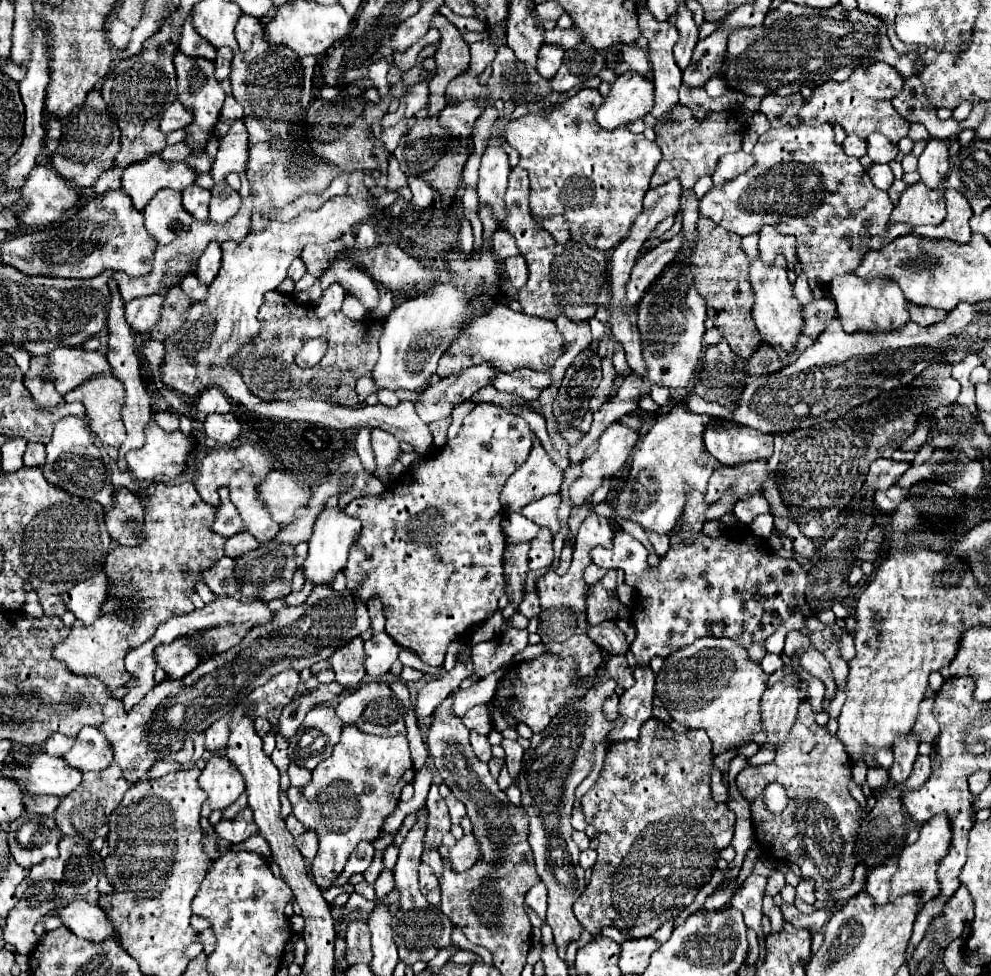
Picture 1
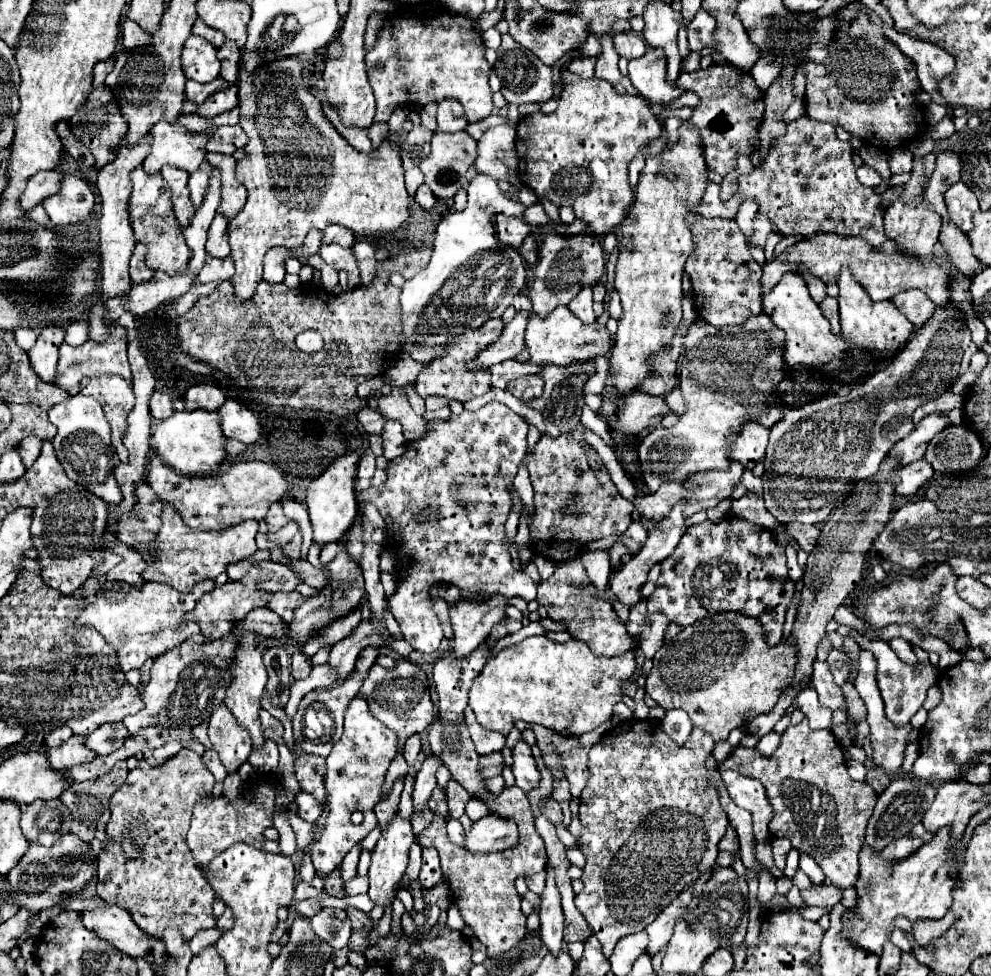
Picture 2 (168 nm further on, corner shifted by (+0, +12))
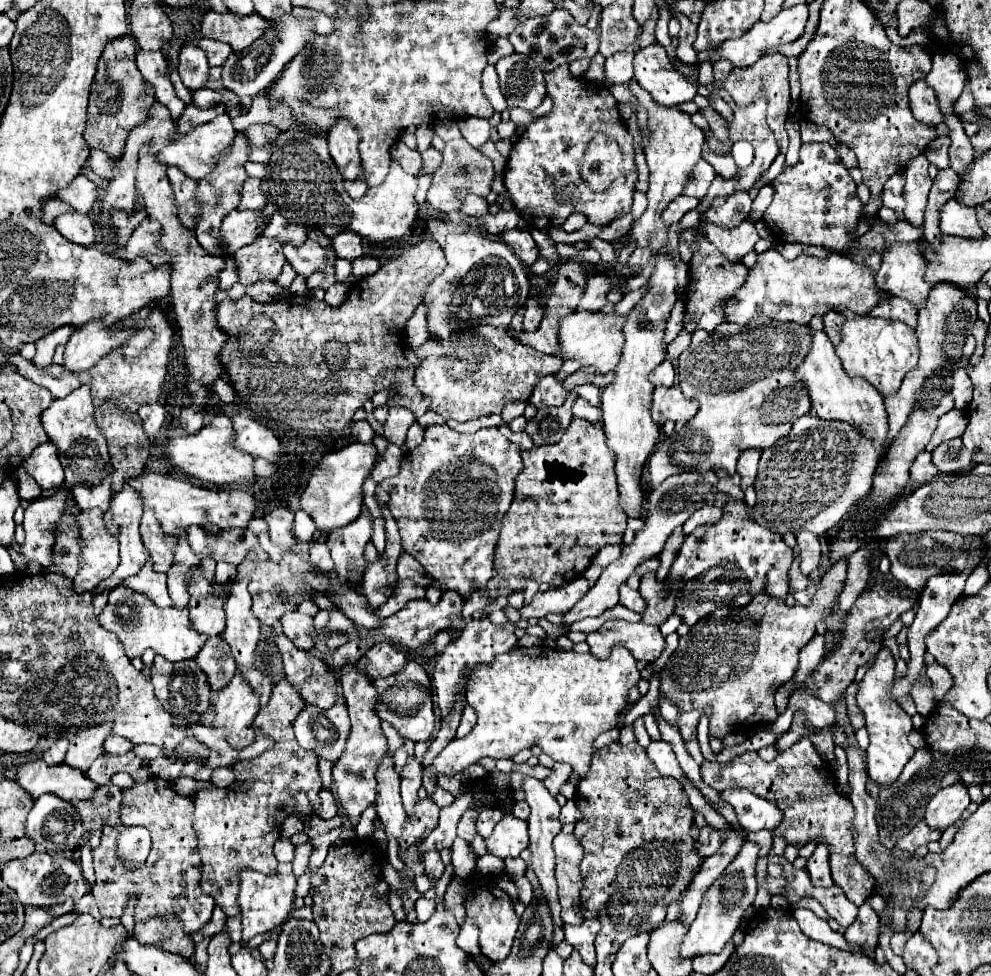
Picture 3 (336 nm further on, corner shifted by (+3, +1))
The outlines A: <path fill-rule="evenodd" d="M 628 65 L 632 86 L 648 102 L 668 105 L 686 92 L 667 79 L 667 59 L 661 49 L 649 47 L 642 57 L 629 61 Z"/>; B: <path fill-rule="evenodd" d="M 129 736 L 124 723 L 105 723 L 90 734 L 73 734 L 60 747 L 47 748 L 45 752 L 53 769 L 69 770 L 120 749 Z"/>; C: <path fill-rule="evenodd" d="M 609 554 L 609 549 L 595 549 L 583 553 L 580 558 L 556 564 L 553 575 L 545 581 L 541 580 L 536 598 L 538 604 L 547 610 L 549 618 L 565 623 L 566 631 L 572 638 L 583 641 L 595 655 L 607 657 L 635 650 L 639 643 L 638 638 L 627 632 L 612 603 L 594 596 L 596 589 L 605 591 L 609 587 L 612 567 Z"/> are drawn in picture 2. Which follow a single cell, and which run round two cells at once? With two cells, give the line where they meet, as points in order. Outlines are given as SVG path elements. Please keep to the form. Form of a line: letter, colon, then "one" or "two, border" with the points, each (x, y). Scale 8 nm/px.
A: one
B: two, border (88, 734), (85, 739), (85, 745), (98, 755)
C: two, border (580, 558), (587, 576), (596, 588)

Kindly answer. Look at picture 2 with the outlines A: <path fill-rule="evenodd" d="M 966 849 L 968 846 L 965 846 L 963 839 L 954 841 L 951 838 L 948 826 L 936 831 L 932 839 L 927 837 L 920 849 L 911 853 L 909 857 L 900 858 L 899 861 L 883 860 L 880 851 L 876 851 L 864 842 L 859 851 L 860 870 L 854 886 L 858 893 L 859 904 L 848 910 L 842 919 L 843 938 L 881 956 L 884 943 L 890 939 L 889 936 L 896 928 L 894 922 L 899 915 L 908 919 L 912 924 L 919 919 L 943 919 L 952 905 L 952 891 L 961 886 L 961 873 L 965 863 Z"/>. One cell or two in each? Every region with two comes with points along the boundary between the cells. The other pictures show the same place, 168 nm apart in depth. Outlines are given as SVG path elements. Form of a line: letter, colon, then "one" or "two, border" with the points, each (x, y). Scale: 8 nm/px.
A: one

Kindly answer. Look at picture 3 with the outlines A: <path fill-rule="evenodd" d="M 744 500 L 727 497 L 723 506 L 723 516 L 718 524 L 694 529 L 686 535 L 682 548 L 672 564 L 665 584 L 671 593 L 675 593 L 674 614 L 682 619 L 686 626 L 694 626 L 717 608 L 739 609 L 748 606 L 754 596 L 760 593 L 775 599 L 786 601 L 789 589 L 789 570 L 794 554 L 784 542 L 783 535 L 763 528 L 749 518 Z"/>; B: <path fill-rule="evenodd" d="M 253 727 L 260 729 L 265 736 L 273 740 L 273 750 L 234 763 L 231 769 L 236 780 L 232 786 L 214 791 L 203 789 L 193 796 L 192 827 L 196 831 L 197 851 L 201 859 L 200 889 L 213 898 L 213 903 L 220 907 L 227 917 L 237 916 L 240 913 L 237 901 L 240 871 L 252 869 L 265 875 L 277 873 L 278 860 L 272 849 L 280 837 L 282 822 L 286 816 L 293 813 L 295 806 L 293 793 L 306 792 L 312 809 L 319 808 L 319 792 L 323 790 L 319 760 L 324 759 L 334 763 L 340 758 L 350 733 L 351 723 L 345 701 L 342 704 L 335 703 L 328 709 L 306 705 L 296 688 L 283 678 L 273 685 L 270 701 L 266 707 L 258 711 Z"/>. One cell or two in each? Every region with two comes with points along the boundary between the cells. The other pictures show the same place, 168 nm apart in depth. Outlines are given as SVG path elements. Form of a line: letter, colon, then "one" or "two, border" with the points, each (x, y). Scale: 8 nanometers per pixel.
A: one
B: two, border (307, 705), (294, 718), (292, 731), (297, 743), (303, 749), (312, 751), (319, 759)

